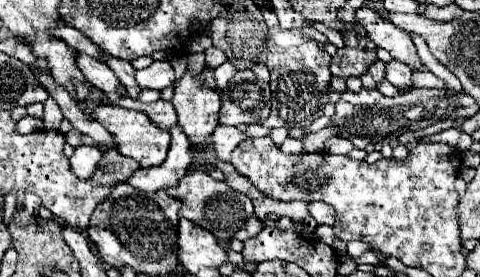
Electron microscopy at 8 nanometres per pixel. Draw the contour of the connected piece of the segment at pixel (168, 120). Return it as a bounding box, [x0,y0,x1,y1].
[120,97,176,129]

